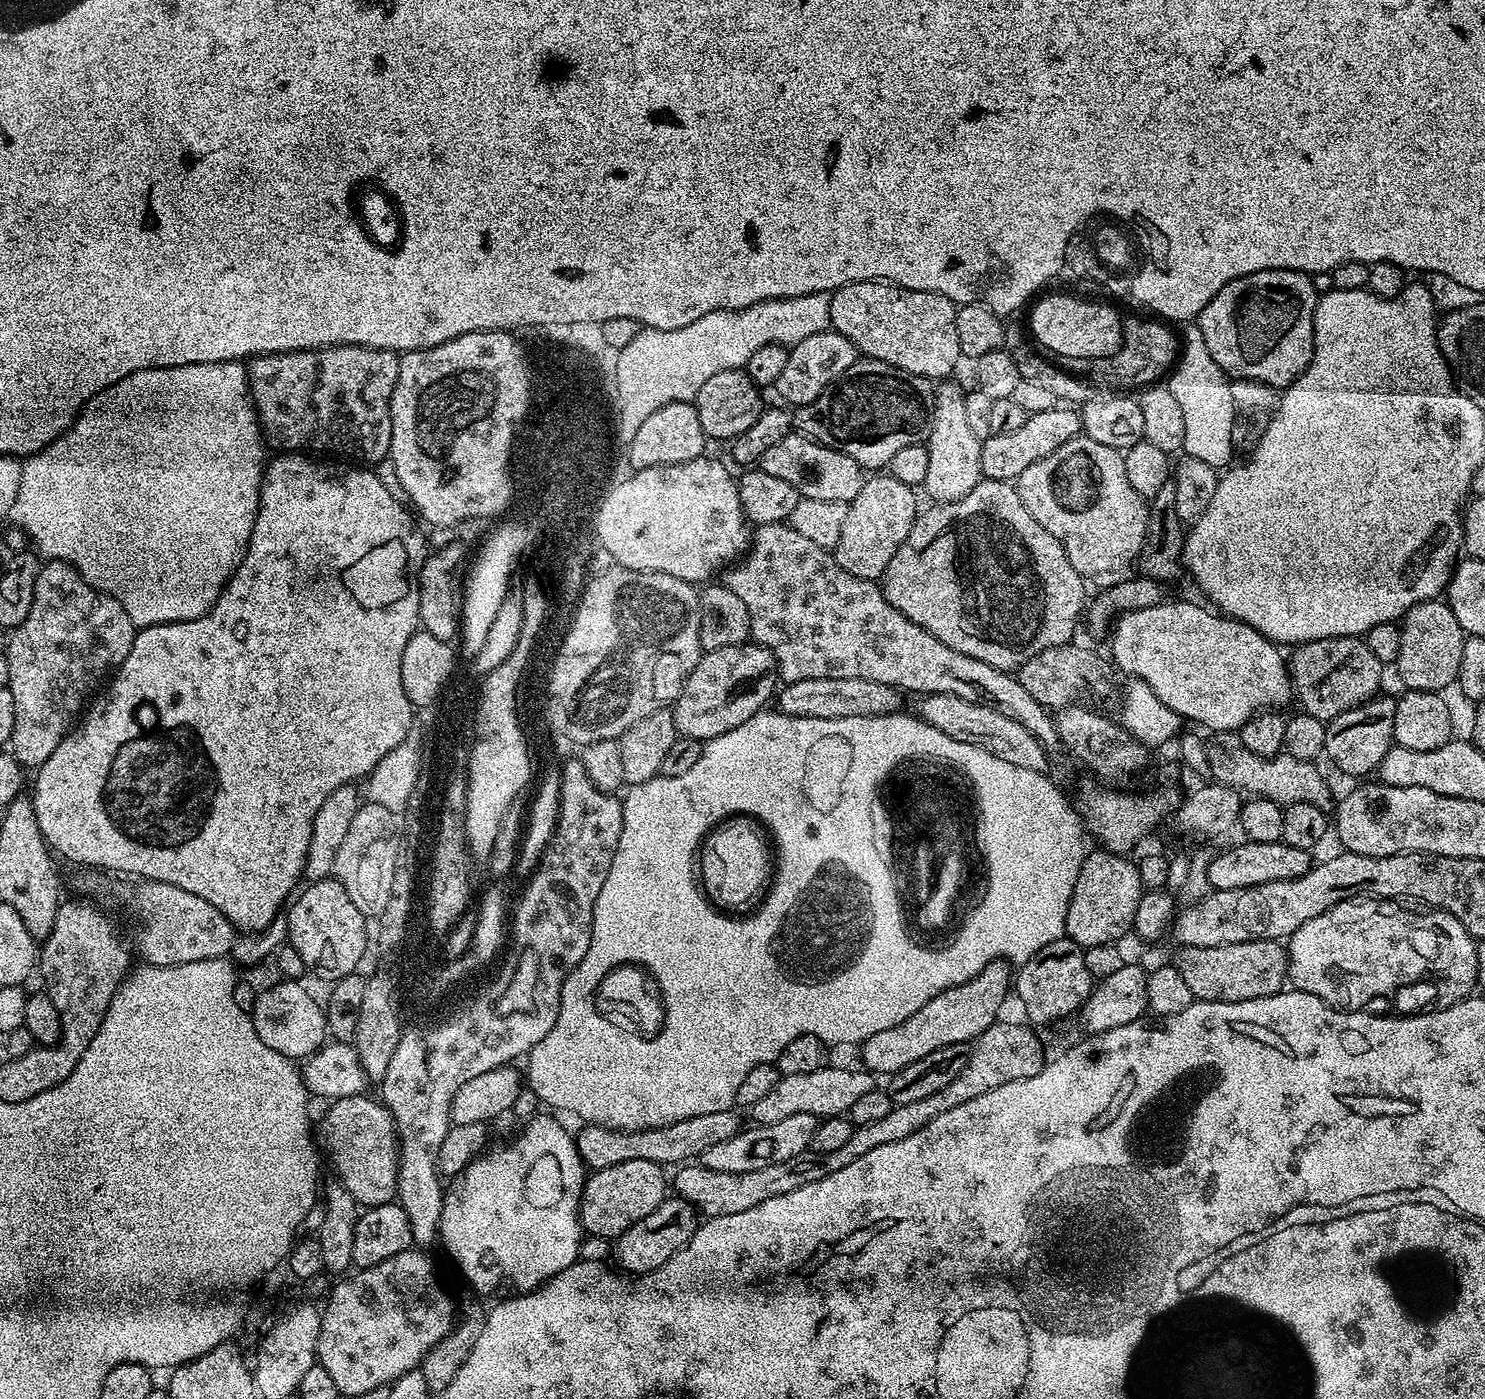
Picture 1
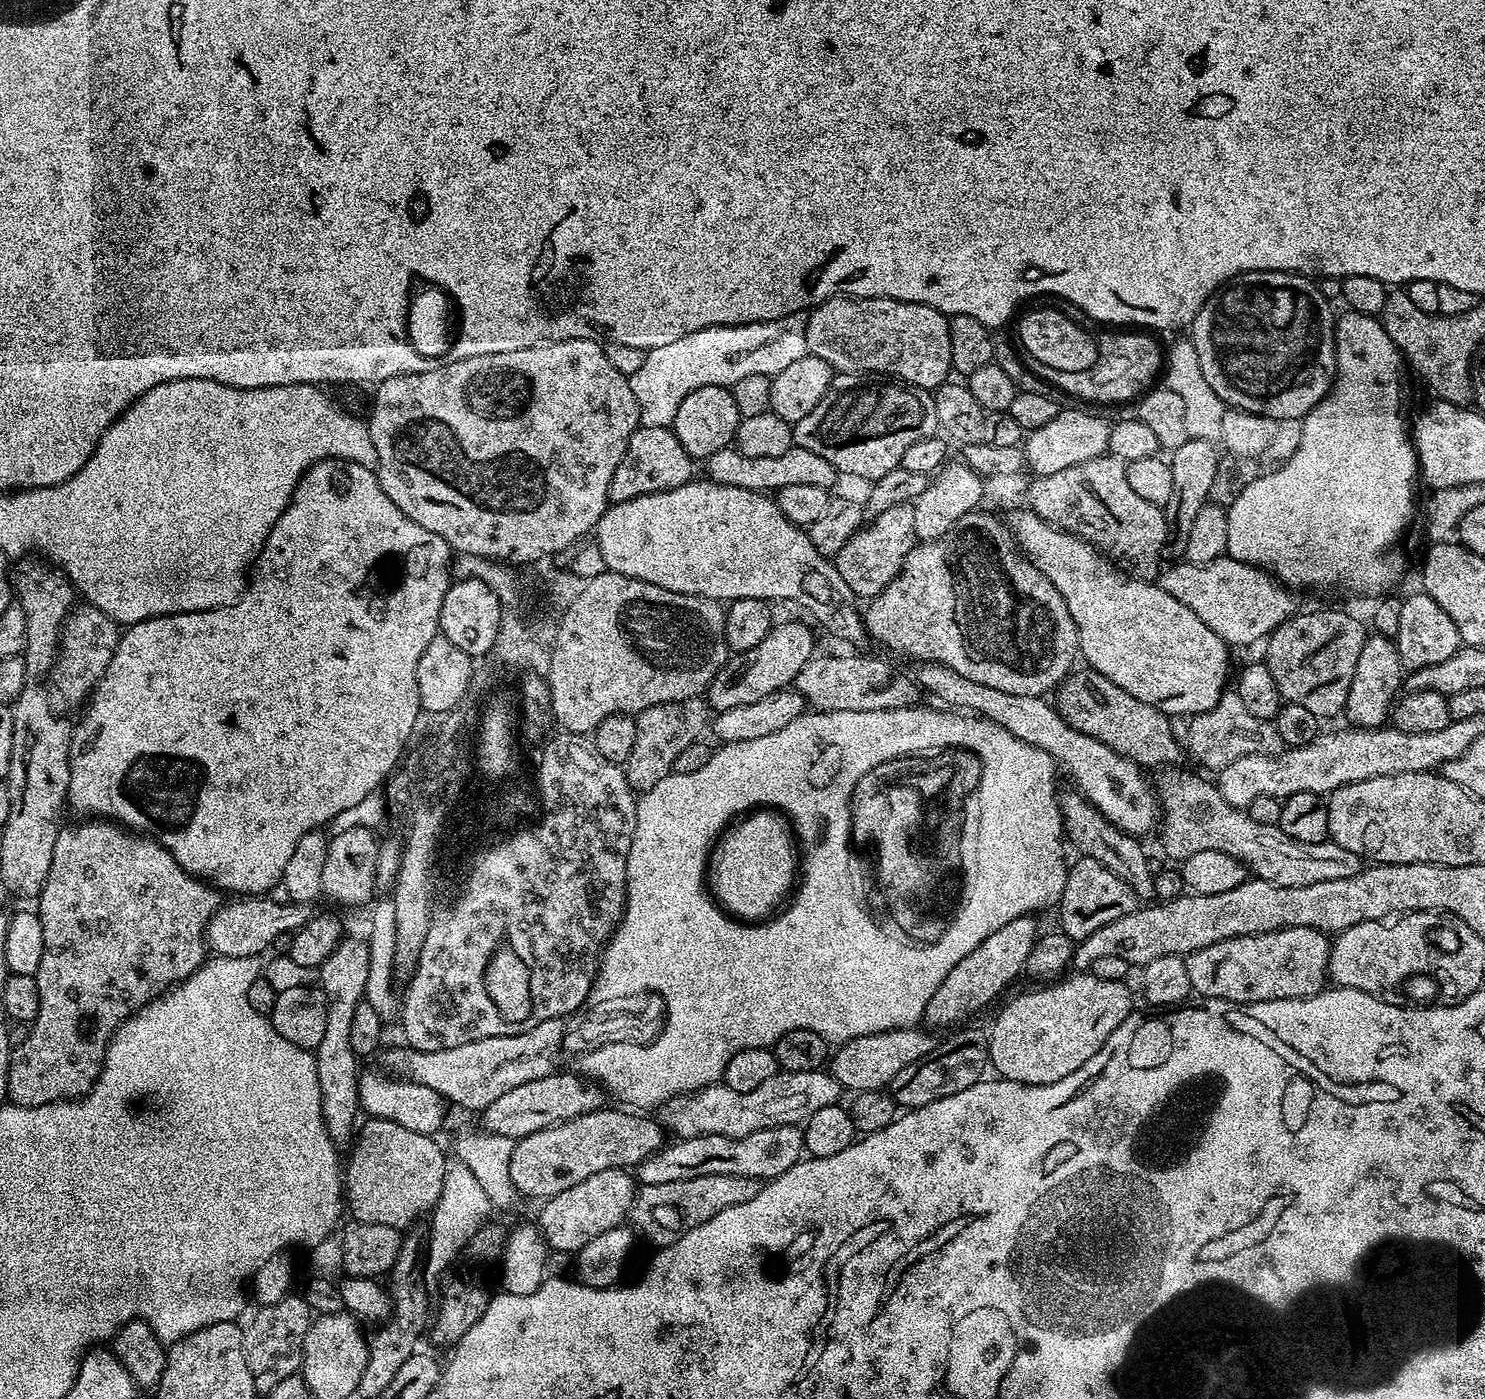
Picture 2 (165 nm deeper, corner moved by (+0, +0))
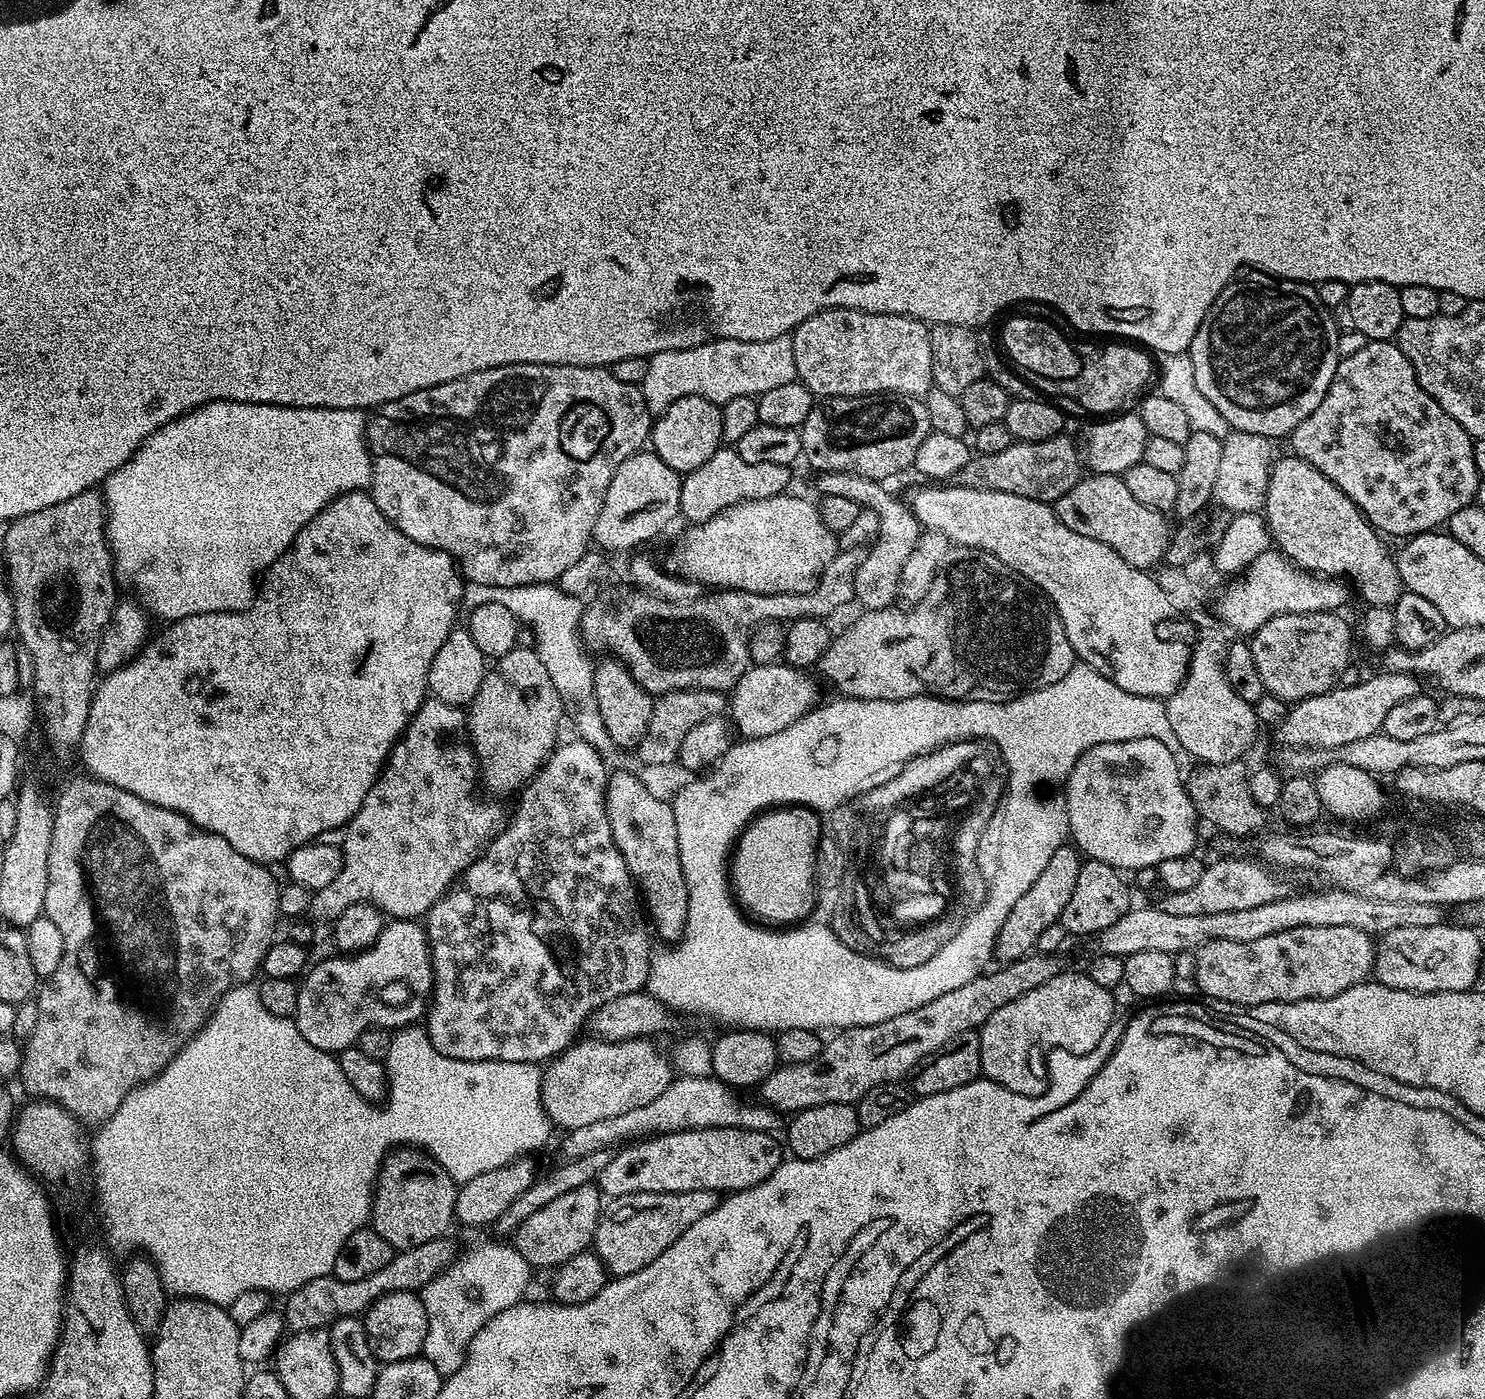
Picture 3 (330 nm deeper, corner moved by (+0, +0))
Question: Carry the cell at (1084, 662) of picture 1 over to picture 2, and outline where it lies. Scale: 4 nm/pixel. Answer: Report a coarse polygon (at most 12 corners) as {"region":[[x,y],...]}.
{"region":[[1102,674],[1054,692],[1071,728],[1150,770],[1181,763],[1165,713]]}

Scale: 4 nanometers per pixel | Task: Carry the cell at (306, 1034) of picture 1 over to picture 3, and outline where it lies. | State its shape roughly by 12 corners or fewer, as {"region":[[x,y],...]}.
{"region":[[385,923],[375,944],[309,967],[300,1039],[323,1052],[430,1007],[423,923]]}

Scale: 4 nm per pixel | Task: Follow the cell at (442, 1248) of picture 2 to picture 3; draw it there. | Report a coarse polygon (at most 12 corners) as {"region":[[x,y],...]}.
{"region":[[513,1245],[464,1253],[420,1297],[422,1354],[461,1368],[495,1314],[534,1269]]}

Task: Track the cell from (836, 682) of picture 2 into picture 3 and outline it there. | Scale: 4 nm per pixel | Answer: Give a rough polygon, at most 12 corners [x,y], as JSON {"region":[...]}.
{"region":[[752,664],[730,691],[744,740],[794,726],[821,703],[807,671]]}

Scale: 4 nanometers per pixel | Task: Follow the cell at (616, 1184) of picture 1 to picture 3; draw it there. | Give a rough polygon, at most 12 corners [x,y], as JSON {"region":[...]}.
{"region":[[578,1186],[533,1212],[514,1247],[555,1270],[592,1248],[602,1193]]}

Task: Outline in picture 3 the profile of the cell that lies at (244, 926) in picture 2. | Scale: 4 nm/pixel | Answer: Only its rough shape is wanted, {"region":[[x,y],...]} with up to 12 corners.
{"region":[[425,699],[310,896],[419,921],[506,823],[463,707]]}

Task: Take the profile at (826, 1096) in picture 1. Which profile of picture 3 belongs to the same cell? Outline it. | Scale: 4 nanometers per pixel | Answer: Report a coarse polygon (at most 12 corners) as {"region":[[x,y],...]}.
{"region":[[715,1076],[563,1133],[565,1161],[695,1128],[772,1132],[781,1113]]}

